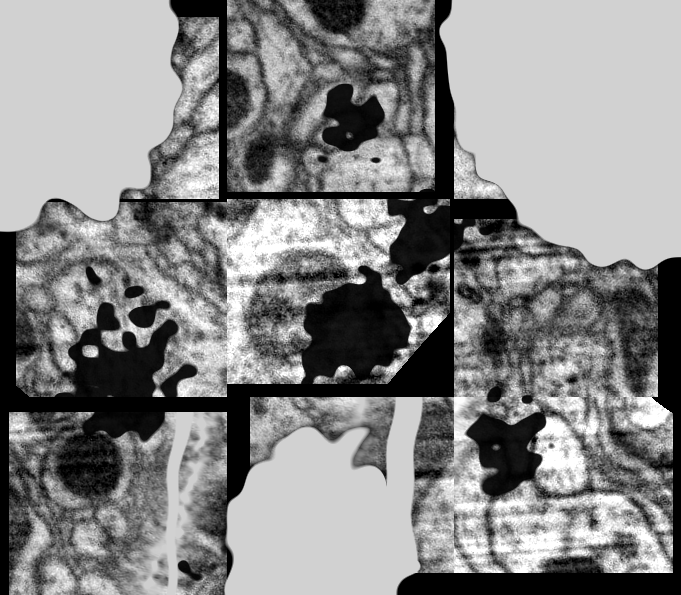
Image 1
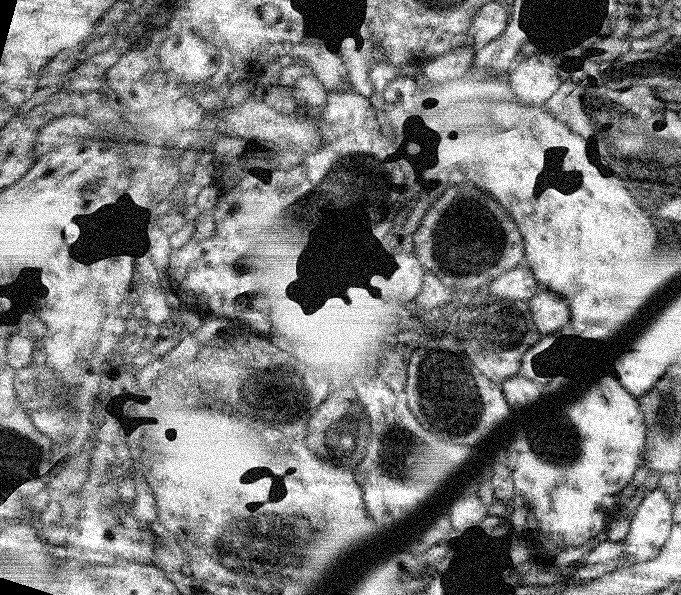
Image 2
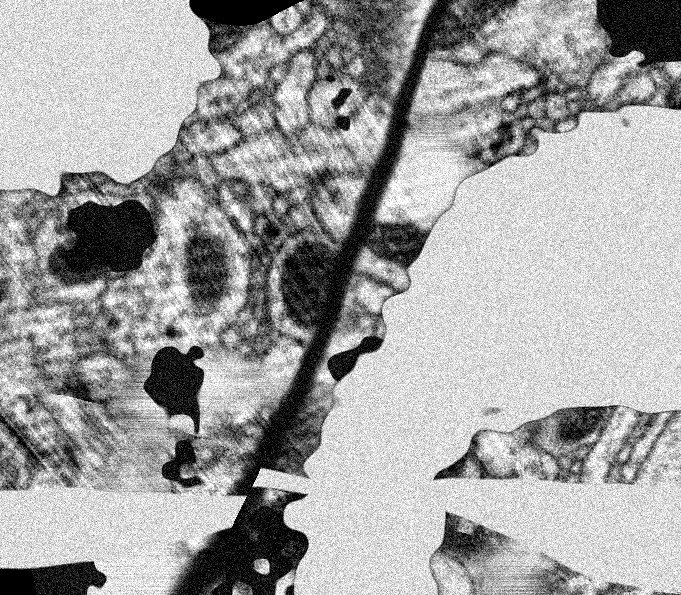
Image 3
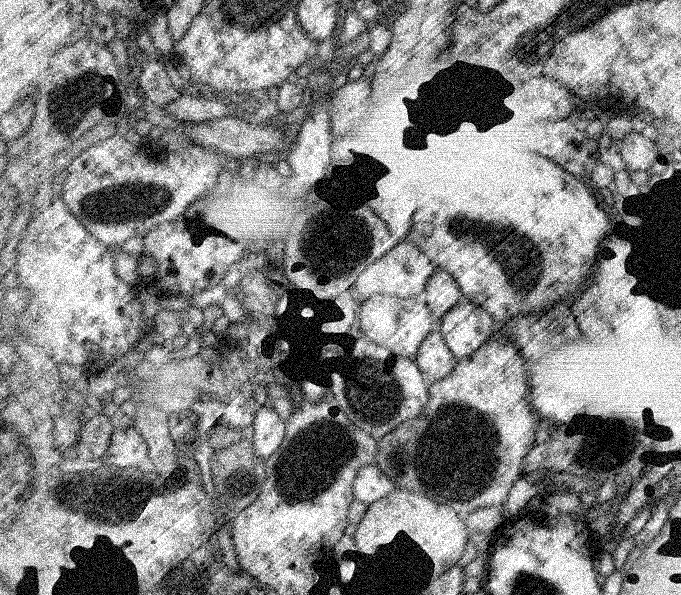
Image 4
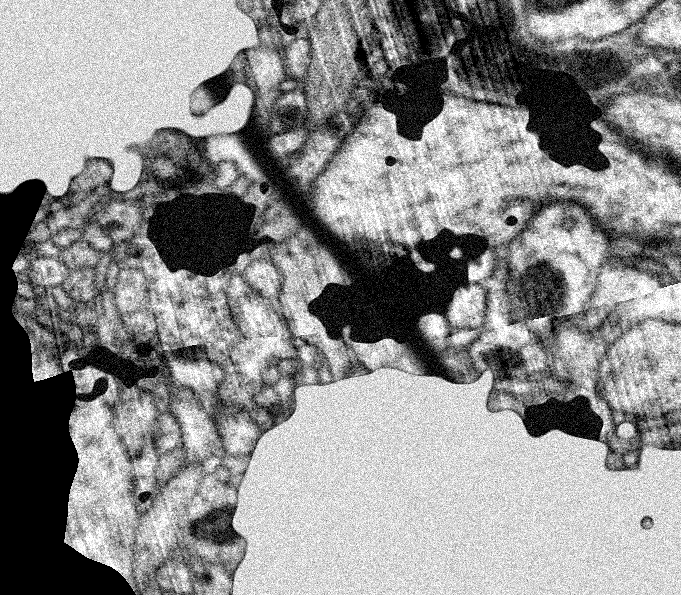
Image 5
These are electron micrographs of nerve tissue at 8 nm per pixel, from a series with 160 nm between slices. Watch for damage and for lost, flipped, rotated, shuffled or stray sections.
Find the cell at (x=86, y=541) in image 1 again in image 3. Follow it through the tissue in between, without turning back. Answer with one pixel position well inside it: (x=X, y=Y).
(x=284, y=365)

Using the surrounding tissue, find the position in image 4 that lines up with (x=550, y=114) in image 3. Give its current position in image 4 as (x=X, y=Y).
(x=629, y=140)

